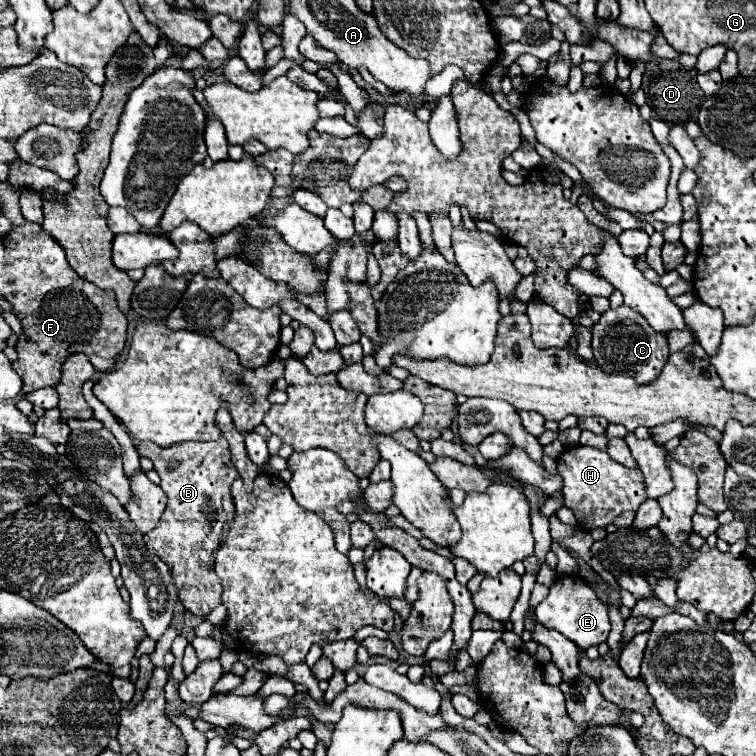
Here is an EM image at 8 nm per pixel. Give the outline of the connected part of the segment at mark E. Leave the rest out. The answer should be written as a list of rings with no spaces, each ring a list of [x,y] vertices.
[[[560,576],[550,586],[548,596],[534,608],[536,618],[546,628],[558,630],[562,636],[572,640],[578,648],[586,650],[590,646],[598,646],[606,642],[610,632],[610,618],[608,618],[608,606],[602,604],[594,590],[580,578],[580,576]]]

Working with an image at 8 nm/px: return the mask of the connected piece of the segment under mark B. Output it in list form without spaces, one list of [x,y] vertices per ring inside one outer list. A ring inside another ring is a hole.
[[[226,438],[216,442],[182,442],[170,448],[162,448],[154,442],[142,442],[138,446],[140,456],[148,456],[156,464],[160,474],[160,488],[168,496],[166,510],[154,530],[144,534],[146,548],[152,550],[162,562],[168,564],[178,588],[178,600],[188,612],[204,618],[212,608],[220,604],[222,584],[214,572],[214,554],[226,540],[230,520],[234,518],[234,500],[230,494],[232,482],[238,472],[230,460]],[[176,460],[176,468],[170,470],[170,462]]]

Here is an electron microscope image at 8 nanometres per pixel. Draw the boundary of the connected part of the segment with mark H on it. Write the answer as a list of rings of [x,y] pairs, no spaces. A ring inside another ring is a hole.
[[[568,446],[568,450],[560,454],[556,470],[564,480],[564,506],[574,512],[578,526],[584,532],[606,528],[608,524],[618,528],[632,526],[640,504],[648,498],[642,472],[638,468],[626,468],[614,462],[604,450],[598,448]]]

